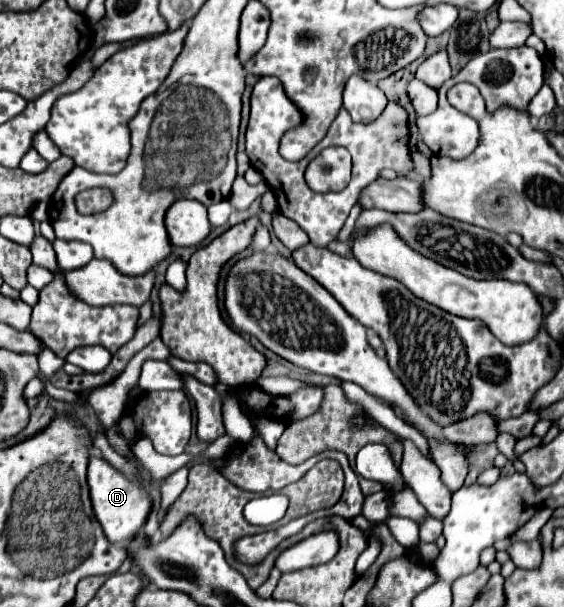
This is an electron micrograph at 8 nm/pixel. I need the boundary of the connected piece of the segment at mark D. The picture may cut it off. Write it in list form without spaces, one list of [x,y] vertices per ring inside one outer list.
[[[96,455],[90,457],[88,463],[88,485],[90,485],[90,499],[92,499],[96,519],[100,521],[108,541],[112,543],[132,541],[142,531],[152,511],[152,499],[148,495],[148,489],[138,479],[128,477],[126,473],[114,469],[106,459]]]

